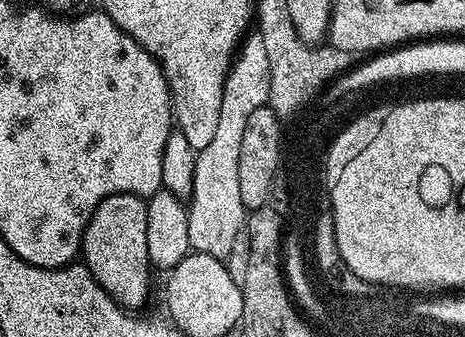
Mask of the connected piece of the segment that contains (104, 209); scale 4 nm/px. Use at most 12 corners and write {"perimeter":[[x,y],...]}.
{"perimeter":[[104,199],[81,260],[127,311],[150,297],[148,211]]}

